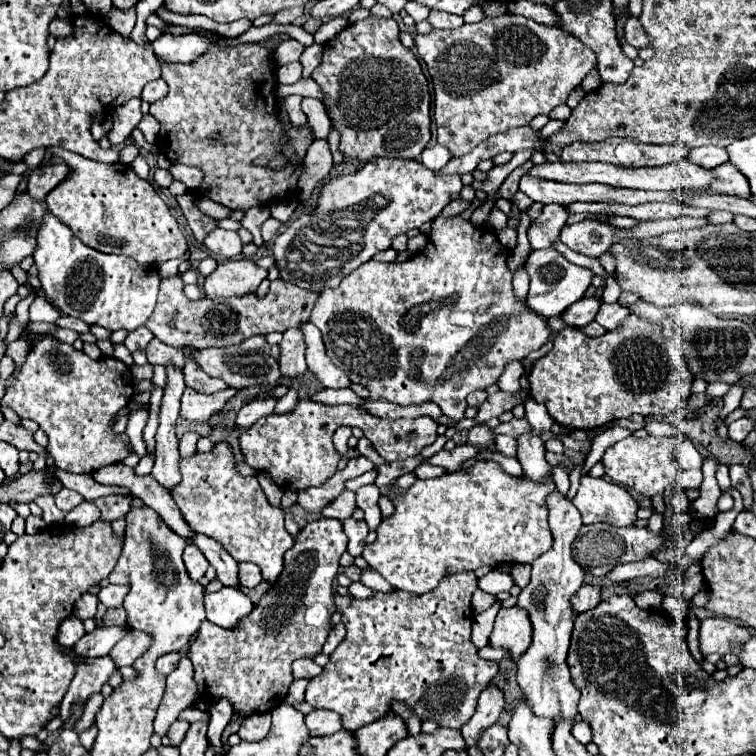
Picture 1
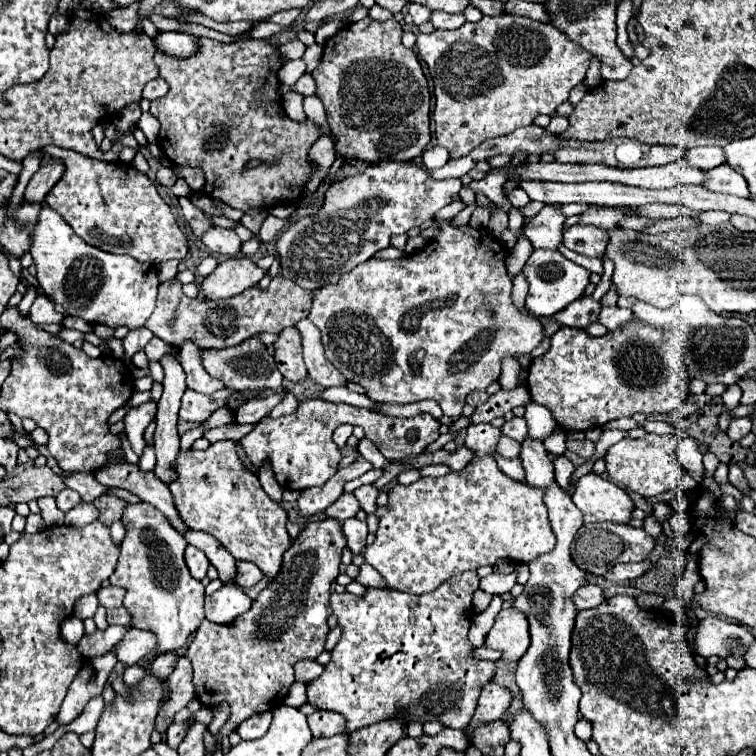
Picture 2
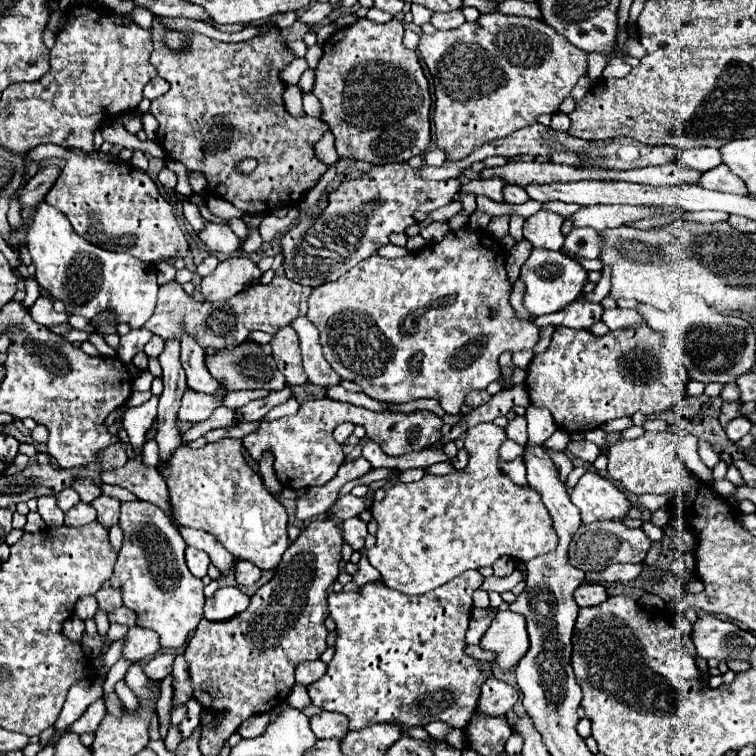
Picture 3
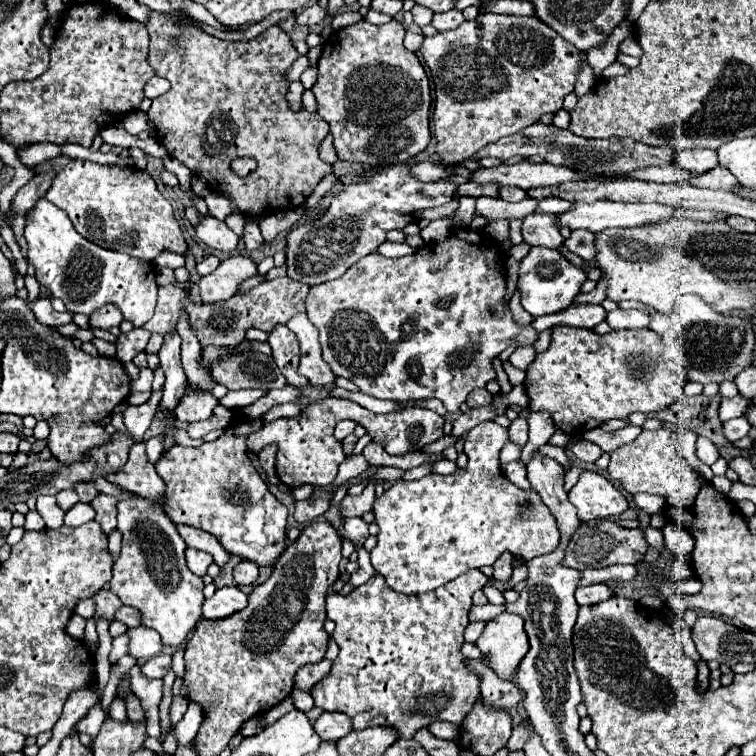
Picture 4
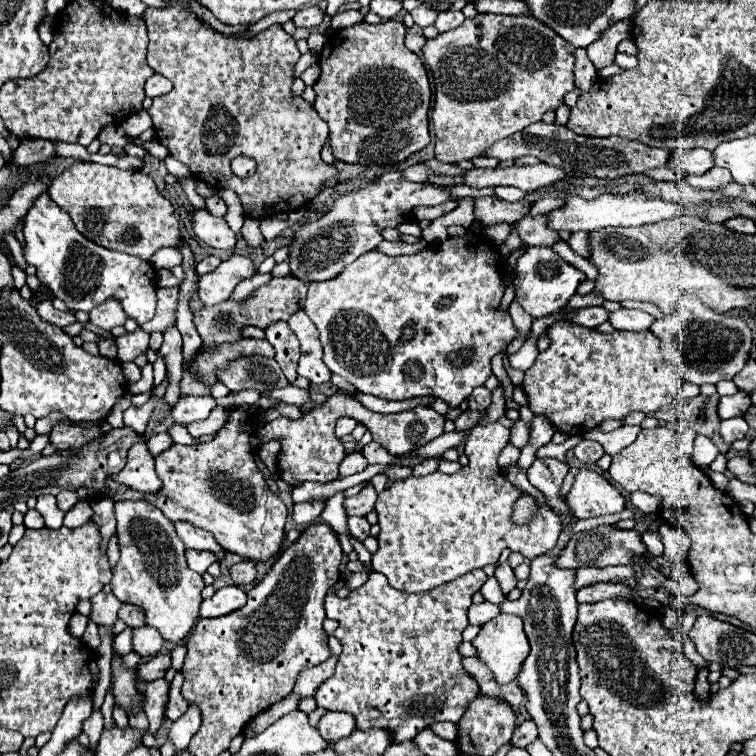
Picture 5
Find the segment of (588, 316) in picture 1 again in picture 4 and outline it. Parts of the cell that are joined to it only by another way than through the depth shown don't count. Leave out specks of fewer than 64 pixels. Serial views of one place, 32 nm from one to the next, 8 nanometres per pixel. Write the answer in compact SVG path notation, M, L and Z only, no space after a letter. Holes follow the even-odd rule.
M572 304L564 312L554 312L548 316L540 316L532 320L532 326L542 332L544 328L552 328L558 324L566 324L572 328L594 328L604 320L606 310L598 304Z

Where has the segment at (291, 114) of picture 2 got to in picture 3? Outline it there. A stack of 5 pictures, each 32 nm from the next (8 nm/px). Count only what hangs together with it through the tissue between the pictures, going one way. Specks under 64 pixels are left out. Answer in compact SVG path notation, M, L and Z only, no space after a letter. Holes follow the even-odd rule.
M288 86L286 88L286 92L284 92L284 106L286 106L286 110L294 118L304 116L304 110L302 110L302 92L300 92L298 86Z

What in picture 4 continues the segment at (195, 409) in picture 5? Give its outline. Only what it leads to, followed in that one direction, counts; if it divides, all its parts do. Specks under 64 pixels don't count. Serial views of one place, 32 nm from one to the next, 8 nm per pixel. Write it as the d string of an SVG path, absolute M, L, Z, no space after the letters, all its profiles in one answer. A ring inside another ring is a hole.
M186 392L184 400L180 400L174 414L180 422L198 422L198 420L206 420L218 404L220 404L218 398L214 398L212 394Z

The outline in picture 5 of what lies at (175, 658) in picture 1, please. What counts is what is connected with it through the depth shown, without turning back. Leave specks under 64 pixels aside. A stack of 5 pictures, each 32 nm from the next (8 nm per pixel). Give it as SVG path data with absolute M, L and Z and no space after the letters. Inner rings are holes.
M158 654L158 656L154 656L148 662L144 662L144 664L138 666L138 676L142 680L146 680L146 682L158 680L158 678L164 678L164 674L166 674L168 668L170 668L170 656Z

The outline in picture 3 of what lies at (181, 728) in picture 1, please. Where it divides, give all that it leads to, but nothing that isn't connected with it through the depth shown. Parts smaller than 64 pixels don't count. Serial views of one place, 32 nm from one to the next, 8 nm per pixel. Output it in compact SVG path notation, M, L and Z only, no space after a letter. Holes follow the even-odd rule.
M170 726L170 728L168 728L168 734L166 734L166 738L164 738L164 742L166 742L166 748L168 748L168 750L176 750L178 744L182 742L180 726Z

